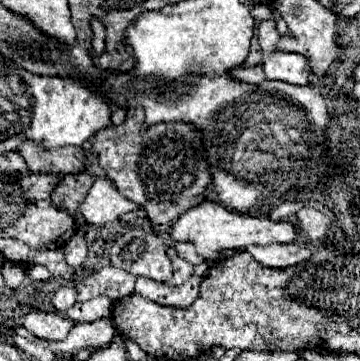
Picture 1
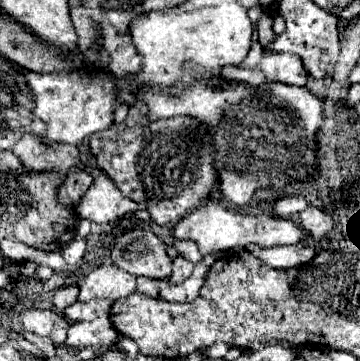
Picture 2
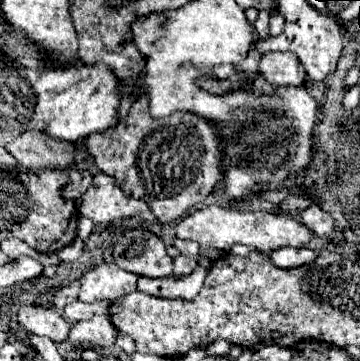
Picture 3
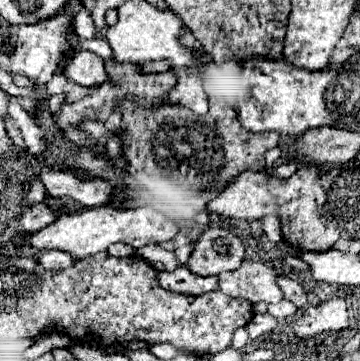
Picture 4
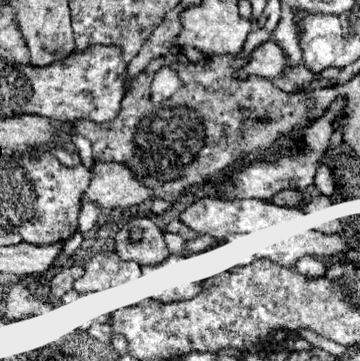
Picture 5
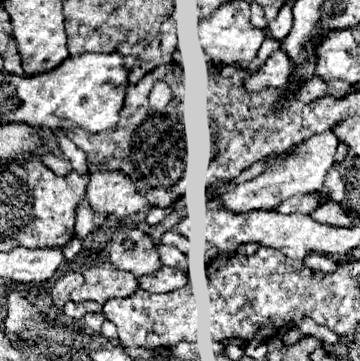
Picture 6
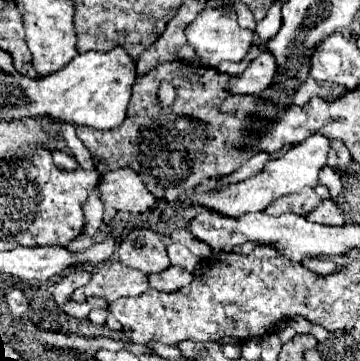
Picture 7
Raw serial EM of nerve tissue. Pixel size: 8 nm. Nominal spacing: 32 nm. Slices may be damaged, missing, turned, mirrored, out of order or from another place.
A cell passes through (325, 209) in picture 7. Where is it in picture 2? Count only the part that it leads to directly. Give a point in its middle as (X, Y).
(317, 224)

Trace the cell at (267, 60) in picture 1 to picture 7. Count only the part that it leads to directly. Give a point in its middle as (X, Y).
(261, 73)

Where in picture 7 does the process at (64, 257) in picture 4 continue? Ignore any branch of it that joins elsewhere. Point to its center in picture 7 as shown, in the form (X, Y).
(323, 266)

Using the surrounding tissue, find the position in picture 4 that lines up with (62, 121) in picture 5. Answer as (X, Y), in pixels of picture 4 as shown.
(294, 131)

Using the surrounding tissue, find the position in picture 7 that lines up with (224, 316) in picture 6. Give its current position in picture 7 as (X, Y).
(219, 317)

